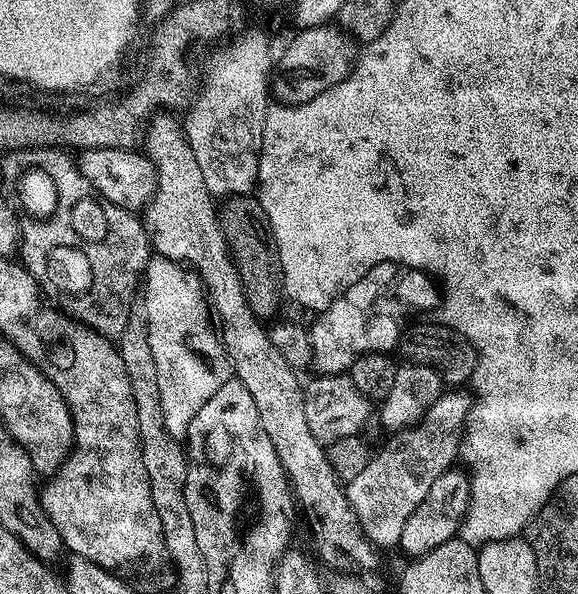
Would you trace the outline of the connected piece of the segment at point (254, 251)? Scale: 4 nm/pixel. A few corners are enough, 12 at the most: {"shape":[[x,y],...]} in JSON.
{"shape":[[253,195],[217,213],[248,306],[273,317],[284,300],[280,258]]}

